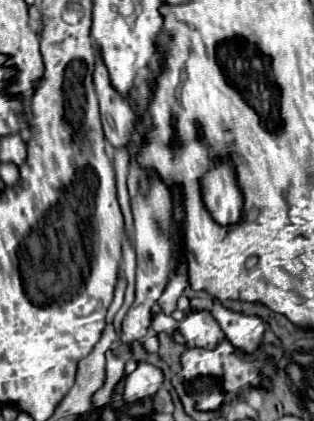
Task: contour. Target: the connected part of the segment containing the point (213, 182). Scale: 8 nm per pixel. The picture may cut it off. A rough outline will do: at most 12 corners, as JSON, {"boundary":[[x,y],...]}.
{"boundary":[[230,164],[202,178],[204,202],[222,226],[236,224],[242,192]]}

